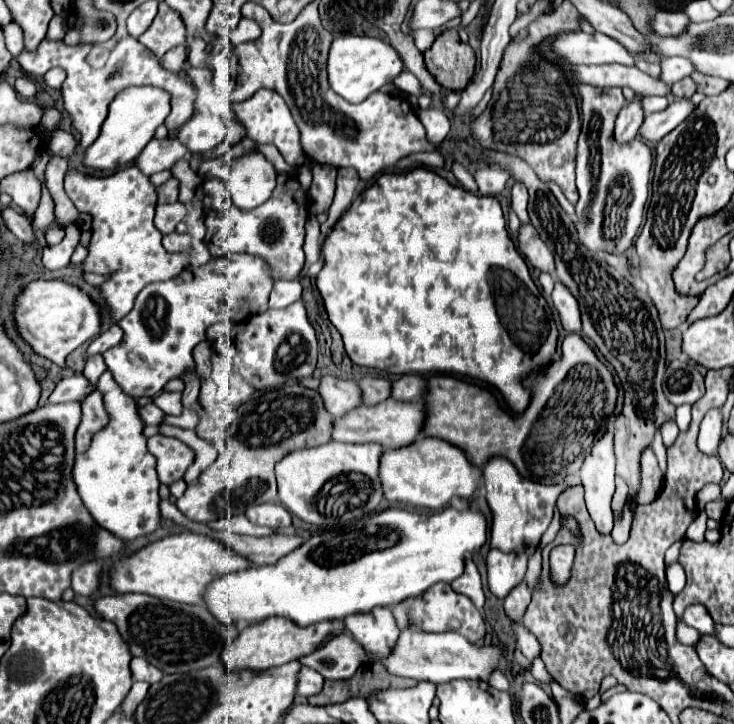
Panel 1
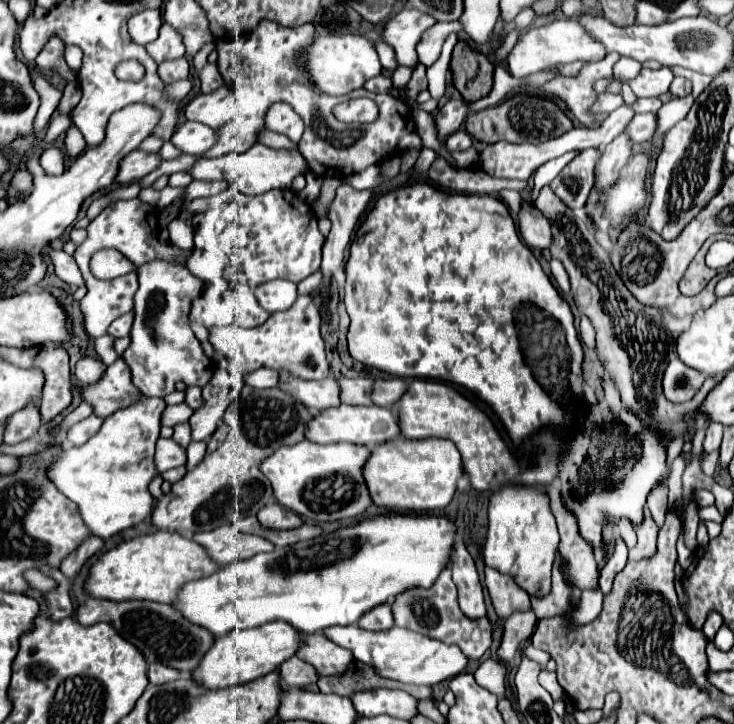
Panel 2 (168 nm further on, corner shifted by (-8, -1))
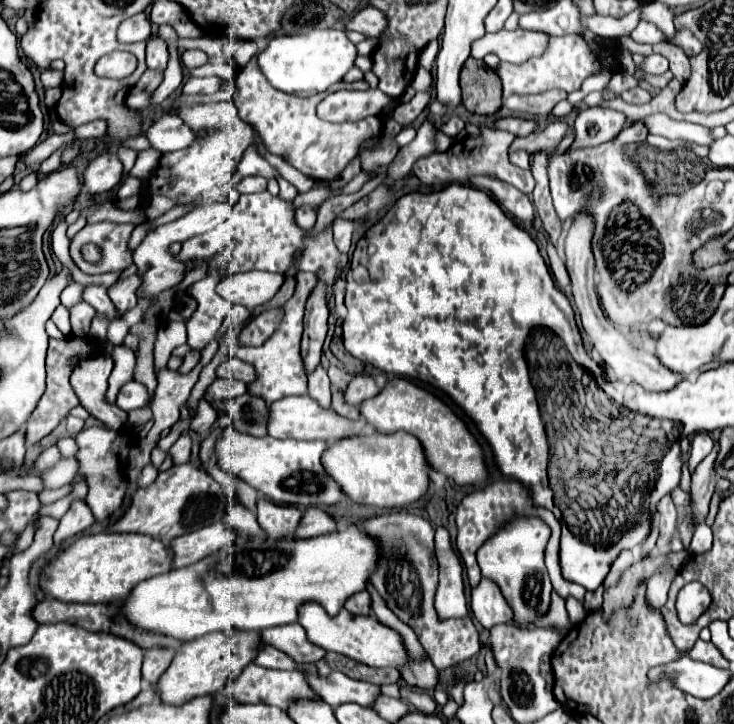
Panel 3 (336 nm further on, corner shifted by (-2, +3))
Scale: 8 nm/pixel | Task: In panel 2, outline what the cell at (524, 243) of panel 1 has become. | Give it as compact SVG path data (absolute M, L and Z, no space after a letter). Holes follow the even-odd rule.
M524 202L518 218L520 218L518 230L520 230L522 240L530 248L536 248L540 252L548 250L552 244L552 232L550 232L550 224L544 218L544 214L540 214L540 210L536 210L532 204Z

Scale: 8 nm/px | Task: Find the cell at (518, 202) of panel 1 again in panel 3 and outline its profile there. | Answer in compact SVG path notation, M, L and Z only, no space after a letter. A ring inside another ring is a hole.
M606 106L580 110L574 120L574 128L576 128L574 148L598 146L602 142L614 140L614 136L622 130L624 122L626 122L626 116L622 112Z

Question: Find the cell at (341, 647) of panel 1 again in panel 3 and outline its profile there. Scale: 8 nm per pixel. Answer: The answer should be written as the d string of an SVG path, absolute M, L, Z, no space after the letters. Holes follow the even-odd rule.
M298 622L260 630L260 640L290 654L290 658L296 664L318 662L322 658L322 654L326 654L320 646L306 642L306 632L302 630L302 626L298 626Z

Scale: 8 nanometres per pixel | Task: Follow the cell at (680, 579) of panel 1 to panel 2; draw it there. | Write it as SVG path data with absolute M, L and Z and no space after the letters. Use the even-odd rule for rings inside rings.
M680 536L680 542L678 542L678 564L682 566L682 570L686 570L692 564L692 550L688 550L684 546L684 538L682 536Z

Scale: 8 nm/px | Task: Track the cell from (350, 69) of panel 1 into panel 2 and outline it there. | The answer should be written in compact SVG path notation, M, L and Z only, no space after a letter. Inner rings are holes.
M354 34L318 36L316 42L312 44L312 50L308 52L306 66L316 86L320 86L320 90L324 90L324 94L330 96L344 96L352 90L364 88L366 80L380 76L384 70L374 44L364 36L354 36Z

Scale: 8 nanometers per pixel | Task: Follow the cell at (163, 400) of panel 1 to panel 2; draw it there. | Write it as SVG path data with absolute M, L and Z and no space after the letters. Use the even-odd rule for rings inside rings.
M182 422L182 424L176 424L174 426L174 436L172 436L180 446L188 446L190 442L192 442L192 438L190 438L190 424L188 422Z

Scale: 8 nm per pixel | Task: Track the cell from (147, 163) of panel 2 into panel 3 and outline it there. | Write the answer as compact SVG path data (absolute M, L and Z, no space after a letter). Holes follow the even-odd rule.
M114 152L100 154L82 172L84 190L92 196L110 192L120 184L120 180L122 180L122 162L116 158Z

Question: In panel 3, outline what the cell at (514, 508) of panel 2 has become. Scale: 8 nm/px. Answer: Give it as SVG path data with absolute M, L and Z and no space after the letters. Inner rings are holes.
M540 518L510 520L490 542L478 550L478 566L482 576L496 582L502 596L508 600L514 622L518 626L532 626L538 618L546 616L550 608L552 584L544 566L544 548L550 538L550 528Z

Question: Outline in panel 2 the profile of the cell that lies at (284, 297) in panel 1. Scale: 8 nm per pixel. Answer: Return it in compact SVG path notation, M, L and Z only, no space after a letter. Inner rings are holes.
M276 280L254 288L254 294L262 308L266 308L268 312L278 312L278 310L288 310L296 302L298 288L294 282Z

